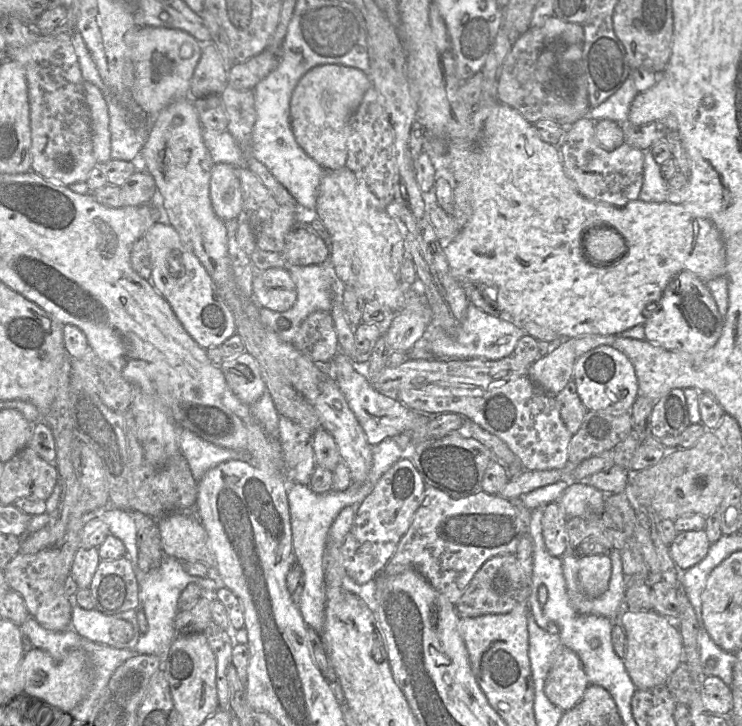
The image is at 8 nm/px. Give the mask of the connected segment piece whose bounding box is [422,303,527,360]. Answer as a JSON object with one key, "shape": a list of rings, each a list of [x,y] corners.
{"shape":[[[473,303],[468,305],[464,320],[458,323],[456,335],[448,335],[440,327],[431,325],[424,338],[425,346],[435,358],[440,360],[466,360],[472,358],[499,360],[511,356],[518,340],[527,333],[505,315],[494,316],[476,307]]]}

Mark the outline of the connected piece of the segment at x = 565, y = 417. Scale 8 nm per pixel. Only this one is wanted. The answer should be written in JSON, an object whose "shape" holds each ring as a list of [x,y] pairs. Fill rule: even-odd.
{"shape":[[[573,379],[569,381],[564,389],[555,396],[555,399],[563,423],[575,435],[588,411],[577,393],[575,381]]]}

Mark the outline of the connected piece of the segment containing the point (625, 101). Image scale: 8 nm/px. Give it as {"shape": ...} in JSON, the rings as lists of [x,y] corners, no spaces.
{"shape":[[[629,75],[622,86],[606,101],[597,107],[589,108],[588,117],[594,122],[609,119],[619,125],[631,125],[628,121],[629,110],[637,94],[634,81]]]}

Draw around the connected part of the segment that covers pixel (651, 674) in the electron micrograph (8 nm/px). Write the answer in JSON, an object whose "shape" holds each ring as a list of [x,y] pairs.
{"shape":[[[623,609],[618,618],[627,637],[624,658],[626,671],[637,690],[647,690],[666,684],[669,677],[683,662],[683,643],[677,623],[650,611]]]}

